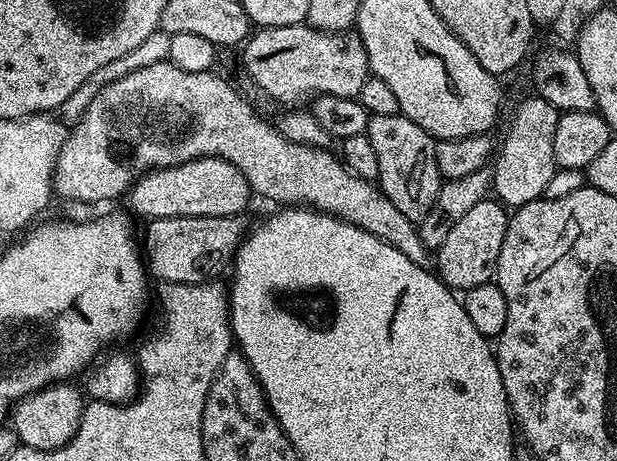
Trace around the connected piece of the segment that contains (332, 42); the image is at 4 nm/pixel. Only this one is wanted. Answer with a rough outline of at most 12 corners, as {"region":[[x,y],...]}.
{"region":[[308,23],[259,28],[247,75],[286,107],[357,98],[361,37]]}

